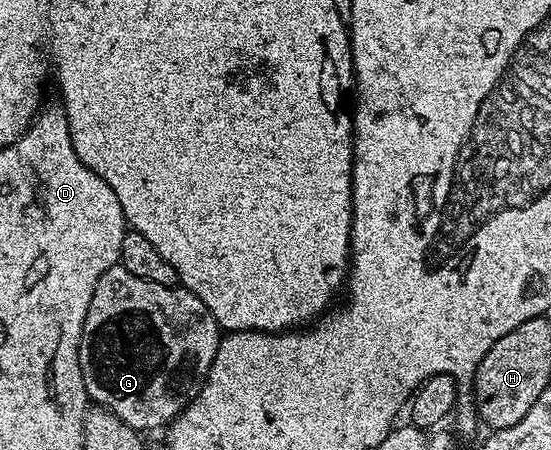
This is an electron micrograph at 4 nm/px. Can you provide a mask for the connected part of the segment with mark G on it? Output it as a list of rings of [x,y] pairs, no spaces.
[[[119,264],[112,266],[99,276],[83,324],[79,364],[85,391],[98,407],[112,410],[131,428],[148,432],[168,427],[201,390],[222,337],[223,331],[207,304],[184,286],[151,284],[151,280],[139,280]]]

